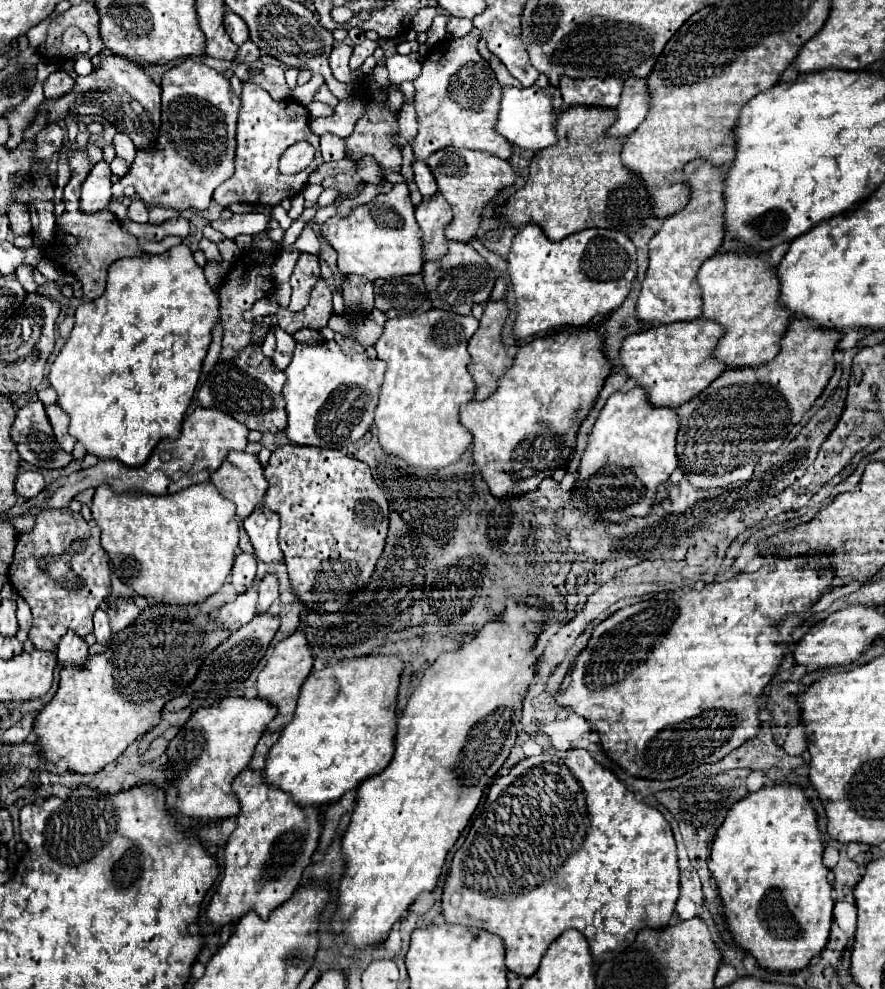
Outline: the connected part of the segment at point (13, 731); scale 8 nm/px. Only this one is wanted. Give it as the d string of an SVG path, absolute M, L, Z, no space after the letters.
M37 712L25 714L25 716L21 718L21 722L17 722L15 726L11 726L9 730L5 730L5 732L3 732L3 744L23 744L23 742L27 740L27 736L31 734L35 716L37 716Z

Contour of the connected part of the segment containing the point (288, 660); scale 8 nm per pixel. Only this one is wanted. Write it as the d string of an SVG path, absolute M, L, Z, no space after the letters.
M301 632L291 634L289 638L281 640L275 646L271 658L267 660L265 668L259 672L259 678L257 678L257 698L267 700L269 704L273 704L277 708L277 716L269 722L265 732L281 732L289 724L289 720L293 718L299 690L301 690L301 686L303 686L303 682L309 676L311 666L313 666L311 660L313 660L313 656L311 656L309 646L305 644L305 636L301 636Z

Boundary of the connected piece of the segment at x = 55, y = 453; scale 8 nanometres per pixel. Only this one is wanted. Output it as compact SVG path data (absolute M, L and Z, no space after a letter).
M33 398L17 410L11 438L17 444L19 456L37 468L63 468L73 460L71 454L57 448L41 400Z

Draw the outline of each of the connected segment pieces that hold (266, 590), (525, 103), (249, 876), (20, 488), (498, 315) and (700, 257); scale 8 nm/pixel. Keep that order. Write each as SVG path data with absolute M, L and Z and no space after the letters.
M273 574L265 576L261 582L259 582L259 600L257 600L257 614L263 614L271 608L273 600L279 600L279 582Z
M505 86L495 128L503 138L507 138L517 148L541 150L541 148L553 146L557 142L555 124L551 124L553 122L551 118L553 118L551 96L543 88L539 88L539 86L529 86L529 88Z
M243 770L233 780L233 794L237 796L241 810L237 828L225 844L223 880L207 906L207 920L213 928L233 926L247 912L255 912L261 920L267 920L275 908L293 896L321 834L319 810L297 808L285 792L269 788L261 772Z
M19 472L15 492L25 498L35 498L45 488L45 480L39 472Z
M503 300L487 302L485 310L483 310L483 318L479 320L479 328L469 340L467 350L471 354L471 364L467 366L467 370L475 380L475 396L473 396L473 400L485 400L489 394L493 394L493 390L497 388L497 380L501 378L501 374L505 372L505 368L513 360L513 356L501 344L501 328L503 328L503 324L507 320L507 314L509 314L509 308L505 306Z
M693 160L685 166L691 198L687 206L663 220L659 232L649 240L649 266L637 300L637 318L645 326L689 322L701 316L701 290L697 288L697 268L721 246L721 180L725 168L713 168L707 160Z

